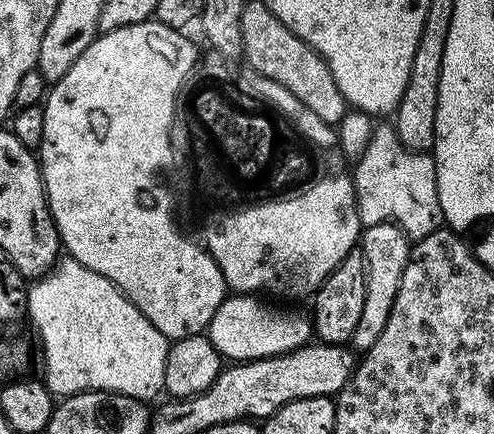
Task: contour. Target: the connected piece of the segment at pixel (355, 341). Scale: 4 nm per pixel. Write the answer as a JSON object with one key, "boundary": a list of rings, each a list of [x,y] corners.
{"boundary":[[[373,224],[362,230],[359,243],[367,263],[366,297],[361,320],[349,343],[356,352],[366,353],[369,347],[377,343],[377,338],[381,336],[385,323],[388,322],[389,311],[392,310],[400,281],[411,258],[411,241],[397,225]]]}

